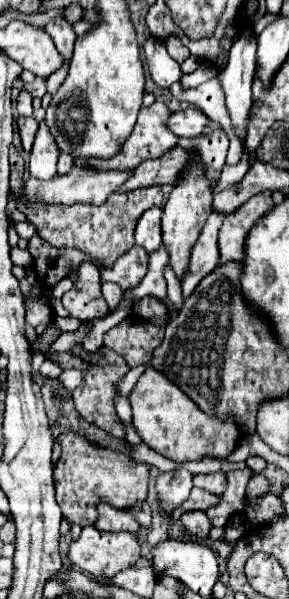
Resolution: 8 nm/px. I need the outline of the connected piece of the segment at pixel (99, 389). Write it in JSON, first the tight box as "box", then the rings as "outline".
{"box":[52,346,130,442],"outline":[[[76,346],[72,348],[68,354],[58,354],[58,356],[52,356],[62,368],[86,368],[88,374],[84,378],[84,382],[72,392],[74,396],[74,404],[76,404],[76,410],[80,412],[80,416],[96,426],[100,426],[102,430],[106,430],[108,434],[112,434],[114,438],[126,442],[126,430],[124,430],[124,424],[122,420],[118,418],[116,414],[116,408],[114,408],[114,398],[120,396],[120,390],[118,390],[118,382],[126,376],[126,372],[130,370],[128,364],[124,362],[124,358],[107,348],[101,347],[95,353],[84,352],[82,346]]]}

